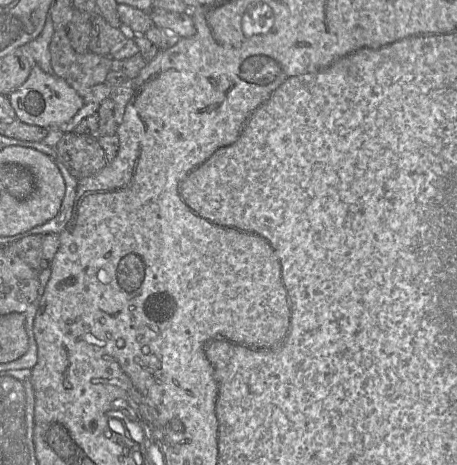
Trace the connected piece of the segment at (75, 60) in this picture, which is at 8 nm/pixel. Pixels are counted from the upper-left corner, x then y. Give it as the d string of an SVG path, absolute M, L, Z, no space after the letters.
M55 30L50 42L54 75L64 79L83 98L97 84L106 82L116 62L108 55L78 53L71 46L67 30Z

